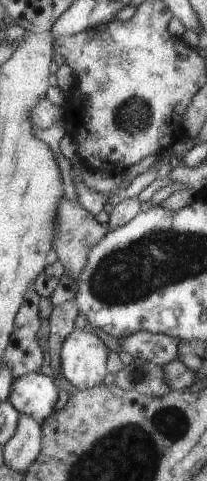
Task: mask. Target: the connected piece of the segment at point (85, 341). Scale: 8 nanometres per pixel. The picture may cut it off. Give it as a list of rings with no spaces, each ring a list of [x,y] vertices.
[[[87,328],[72,329],[59,350],[61,376],[76,390],[102,382],[106,371],[106,346]]]

